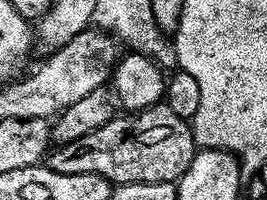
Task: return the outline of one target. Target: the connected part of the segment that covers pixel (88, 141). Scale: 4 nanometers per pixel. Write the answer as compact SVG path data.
M153 104L145 110L133 110L121 113L119 116L110 119L102 128L94 128L87 136L78 136L65 146L56 146L47 155L46 165L54 172L63 174L93 174L102 176L107 182L123 184L125 182L179 182L180 178L190 168L198 147L189 119L182 116L174 116L170 108L163 104Z

